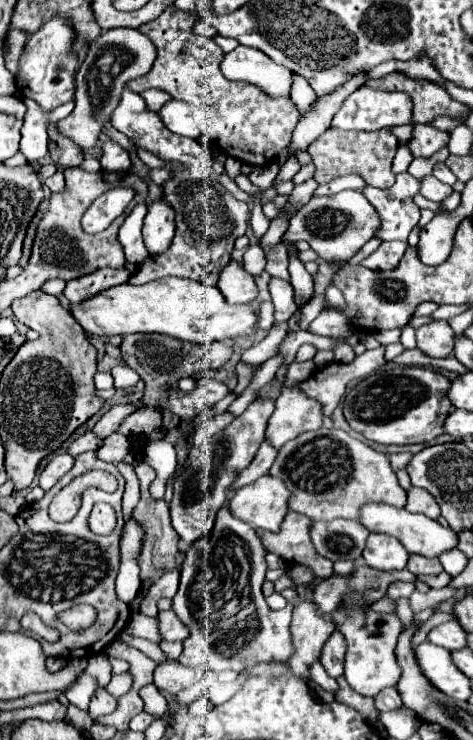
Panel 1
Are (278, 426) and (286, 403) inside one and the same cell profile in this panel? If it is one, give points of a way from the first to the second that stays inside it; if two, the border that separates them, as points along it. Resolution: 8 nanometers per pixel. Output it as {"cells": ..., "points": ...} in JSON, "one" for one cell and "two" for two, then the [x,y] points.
{"cells":"one","points":[[283,415]]}

